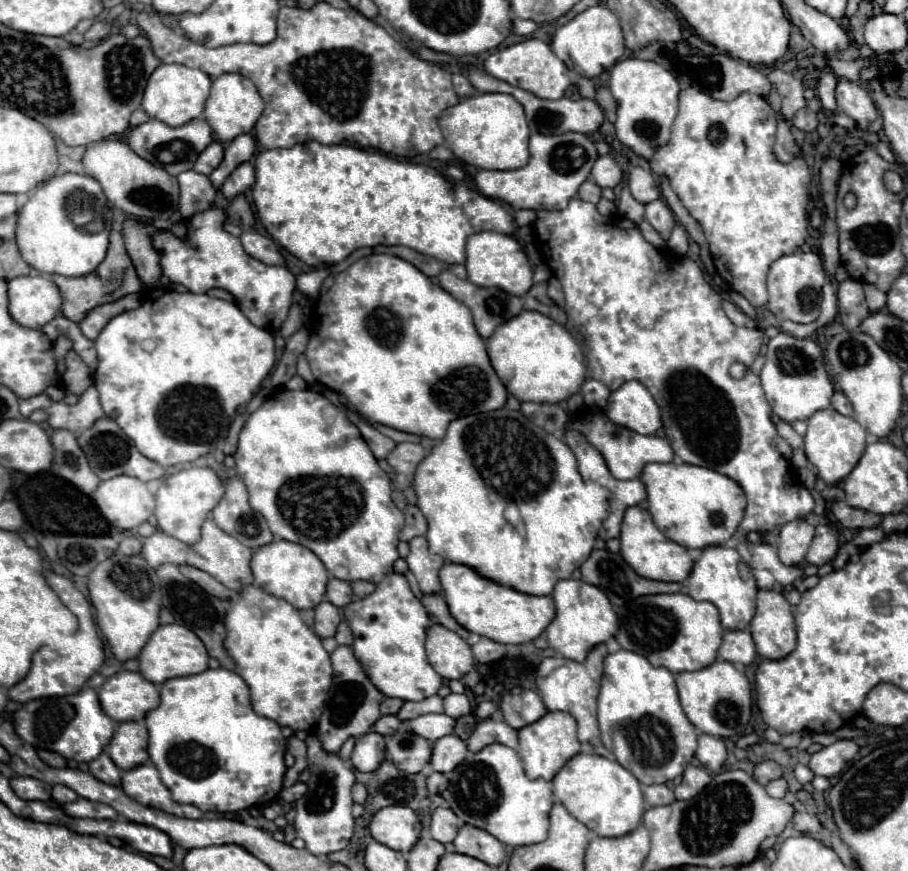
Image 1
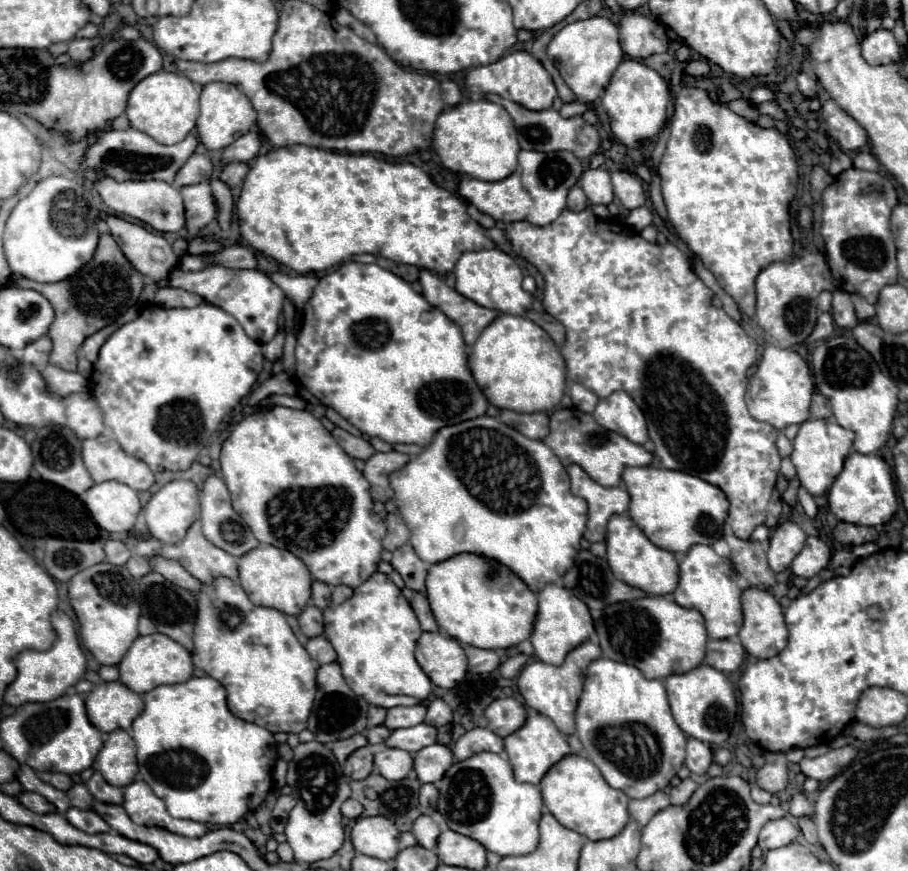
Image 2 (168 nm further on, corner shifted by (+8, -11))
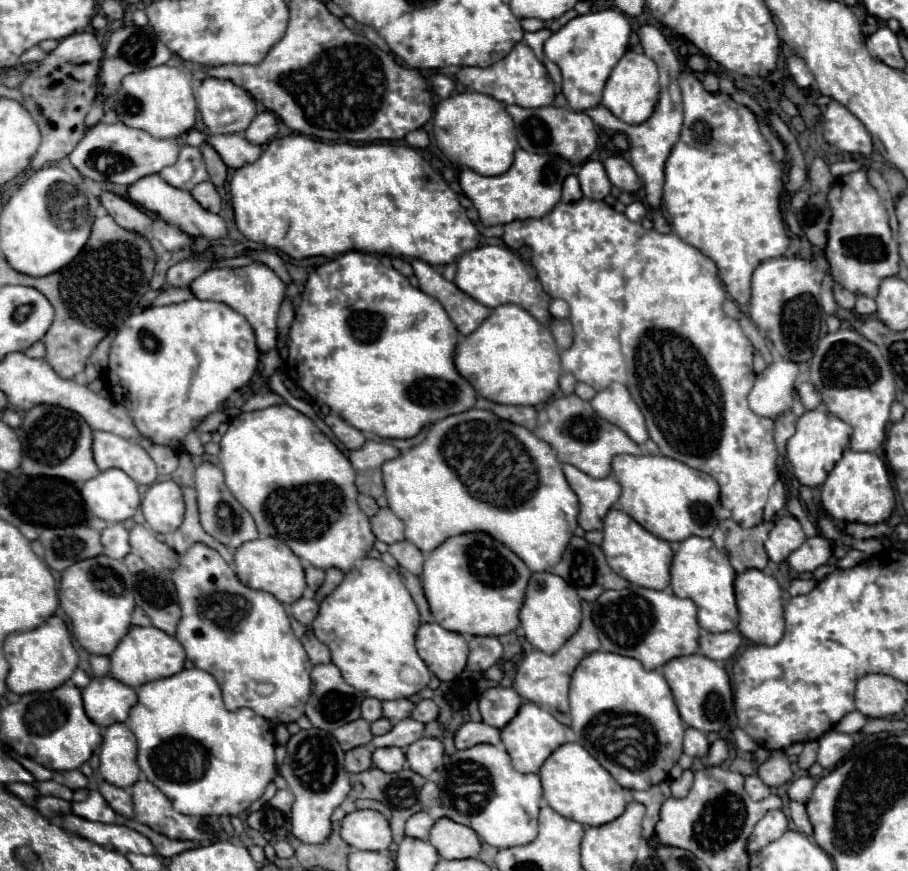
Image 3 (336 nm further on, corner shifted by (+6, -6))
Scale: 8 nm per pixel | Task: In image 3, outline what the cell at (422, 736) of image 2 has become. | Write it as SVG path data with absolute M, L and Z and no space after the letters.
M402 719L386 735L374 737L372 745L374 747L402 747L402 749L406 749L420 737L424 737L424 723L412 721L412 719Z

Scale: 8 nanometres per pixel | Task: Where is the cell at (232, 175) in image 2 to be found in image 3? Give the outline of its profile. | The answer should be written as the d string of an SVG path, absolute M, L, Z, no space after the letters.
M240 133L232 135L208 135L208 143L216 149L216 153L222 157L226 167L240 169L252 161L256 161L262 153L258 145L252 145L244 139Z

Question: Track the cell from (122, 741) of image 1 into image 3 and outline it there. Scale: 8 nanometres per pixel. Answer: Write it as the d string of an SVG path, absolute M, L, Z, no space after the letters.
M124 723L110 725L104 733L100 775L116 787L130 787L140 777L140 767L136 763L136 737Z

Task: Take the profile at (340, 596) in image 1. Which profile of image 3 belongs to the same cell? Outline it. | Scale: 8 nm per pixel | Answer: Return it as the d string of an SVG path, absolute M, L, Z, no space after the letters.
M308 565L308 567L306 567L306 581L308 581L308 587L310 587L312 591L316 591L316 589L324 583L324 571Z

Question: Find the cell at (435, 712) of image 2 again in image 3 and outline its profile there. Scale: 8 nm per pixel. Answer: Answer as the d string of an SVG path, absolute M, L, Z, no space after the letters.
M424 699L416 705L416 709L412 711L412 719L420 721L420 723L430 723L438 719L438 705L430 699Z

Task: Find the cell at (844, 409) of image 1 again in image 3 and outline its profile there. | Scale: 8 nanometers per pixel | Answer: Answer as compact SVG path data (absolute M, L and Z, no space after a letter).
M800 383L798 385L798 397L806 409L820 409L820 393L816 393L816 387L812 383Z

